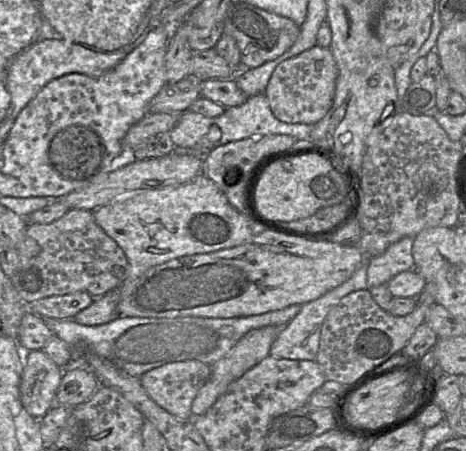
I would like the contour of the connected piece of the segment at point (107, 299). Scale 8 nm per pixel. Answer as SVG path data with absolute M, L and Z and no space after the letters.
M122 284L107 292L99 298L94 298L90 306L83 309L73 317L73 319L82 325L95 326L106 324L117 316L117 305L121 296Z

